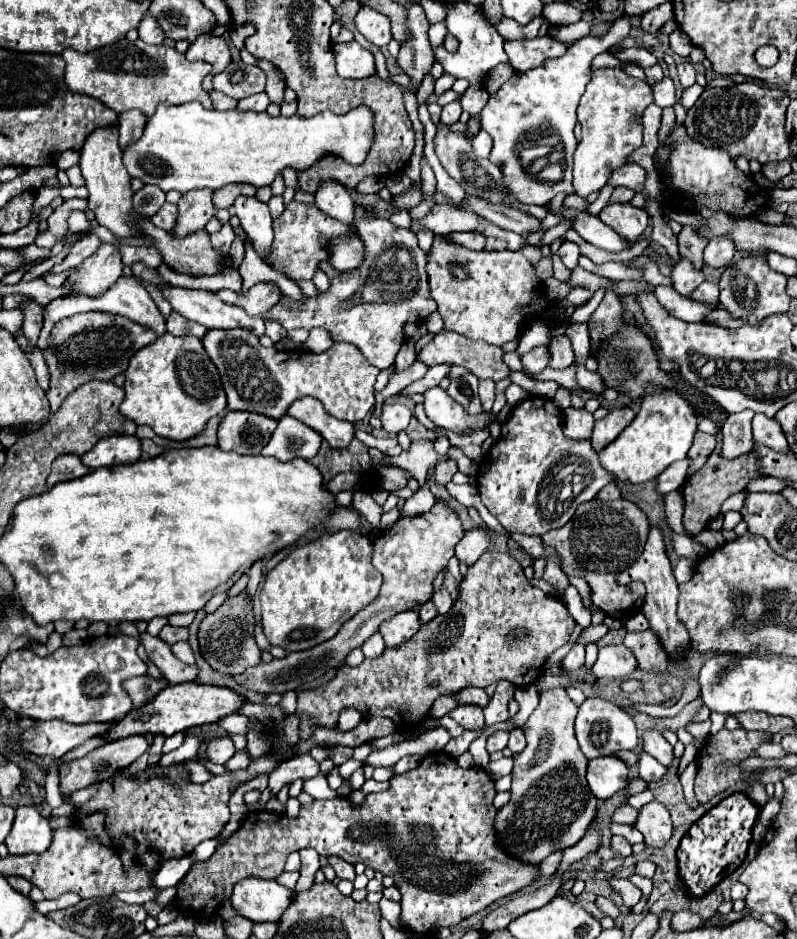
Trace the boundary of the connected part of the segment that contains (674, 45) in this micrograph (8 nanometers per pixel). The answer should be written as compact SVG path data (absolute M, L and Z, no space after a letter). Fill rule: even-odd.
M679 28L669 36L669 44L671 44L671 50L683 58L689 58L689 52L693 48L693 42L689 40L687 34L683 34Z

